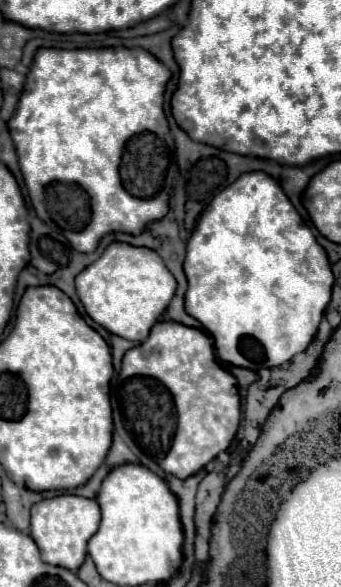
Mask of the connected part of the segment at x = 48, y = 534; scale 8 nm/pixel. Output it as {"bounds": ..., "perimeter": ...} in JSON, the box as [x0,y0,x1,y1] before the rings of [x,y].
{"bounds":[30,495,100,571],"perimeter":[[[58,495],[32,505],[30,535],[42,553],[42,561],[70,571],[78,571],[78,567],[86,559],[86,543],[98,531],[98,523],[100,507],[96,499],[86,499],[78,495]]]}

